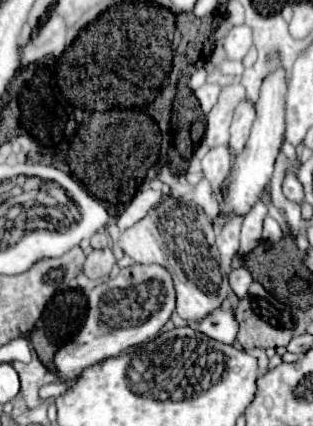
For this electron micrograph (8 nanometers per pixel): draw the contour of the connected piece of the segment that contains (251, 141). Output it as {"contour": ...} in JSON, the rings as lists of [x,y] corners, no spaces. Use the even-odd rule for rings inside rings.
{"contour":[[[280,66],[272,72],[268,72],[268,76],[264,78],[264,82],[260,86],[260,96],[254,106],[256,118],[252,124],[250,138],[248,138],[242,154],[236,156],[234,168],[222,186],[222,192],[226,194],[222,210],[226,214],[230,214],[230,212],[242,214],[242,216],[248,214],[248,210],[254,206],[254,202],[260,198],[264,186],[272,178],[274,162],[276,162],[276,156],[278,156],[282,140],[284,140],[284,104],[286,104],[286,72]]]}

